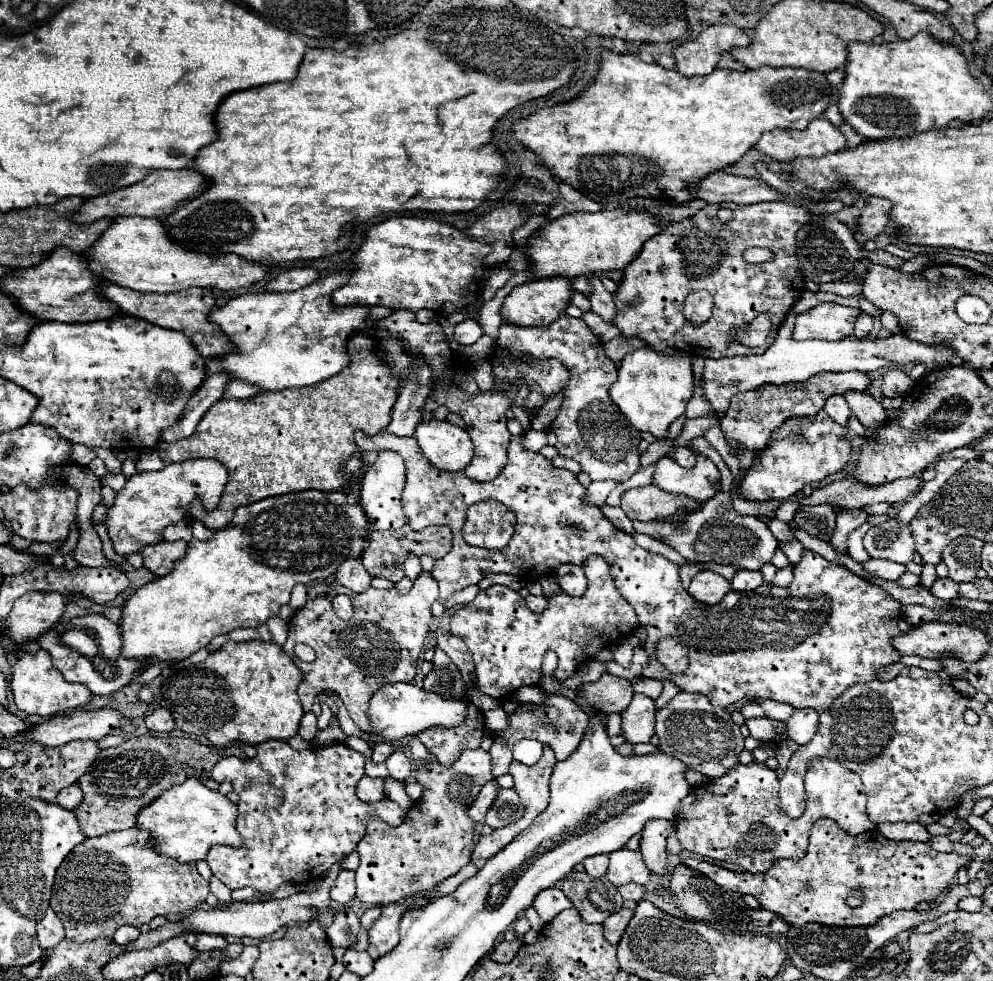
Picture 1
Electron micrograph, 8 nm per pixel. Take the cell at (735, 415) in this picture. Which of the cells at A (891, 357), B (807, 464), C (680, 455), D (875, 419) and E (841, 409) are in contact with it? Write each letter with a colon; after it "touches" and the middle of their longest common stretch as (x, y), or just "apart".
A: touches (789, 383)
B: touches (785, 421)
C: apart
D: touches (855, 390)
E: touches (829, 397)

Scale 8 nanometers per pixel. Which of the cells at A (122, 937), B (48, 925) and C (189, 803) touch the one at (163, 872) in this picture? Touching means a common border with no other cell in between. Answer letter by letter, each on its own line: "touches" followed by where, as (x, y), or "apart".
A: touches (123, 925)
B: touches (60, 919)
C: touches (159, 852)

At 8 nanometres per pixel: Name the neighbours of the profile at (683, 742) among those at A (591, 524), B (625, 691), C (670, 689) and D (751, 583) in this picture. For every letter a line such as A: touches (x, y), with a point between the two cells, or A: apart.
A: touches (705, 696)
B: apart
C: touches (668, 700)
D: apart

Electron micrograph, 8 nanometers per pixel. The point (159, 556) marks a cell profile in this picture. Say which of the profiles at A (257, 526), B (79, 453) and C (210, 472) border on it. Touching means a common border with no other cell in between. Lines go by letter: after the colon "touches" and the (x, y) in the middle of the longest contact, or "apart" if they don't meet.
A: touches (175, 563)
B: apart
C: touches (151, 544)

